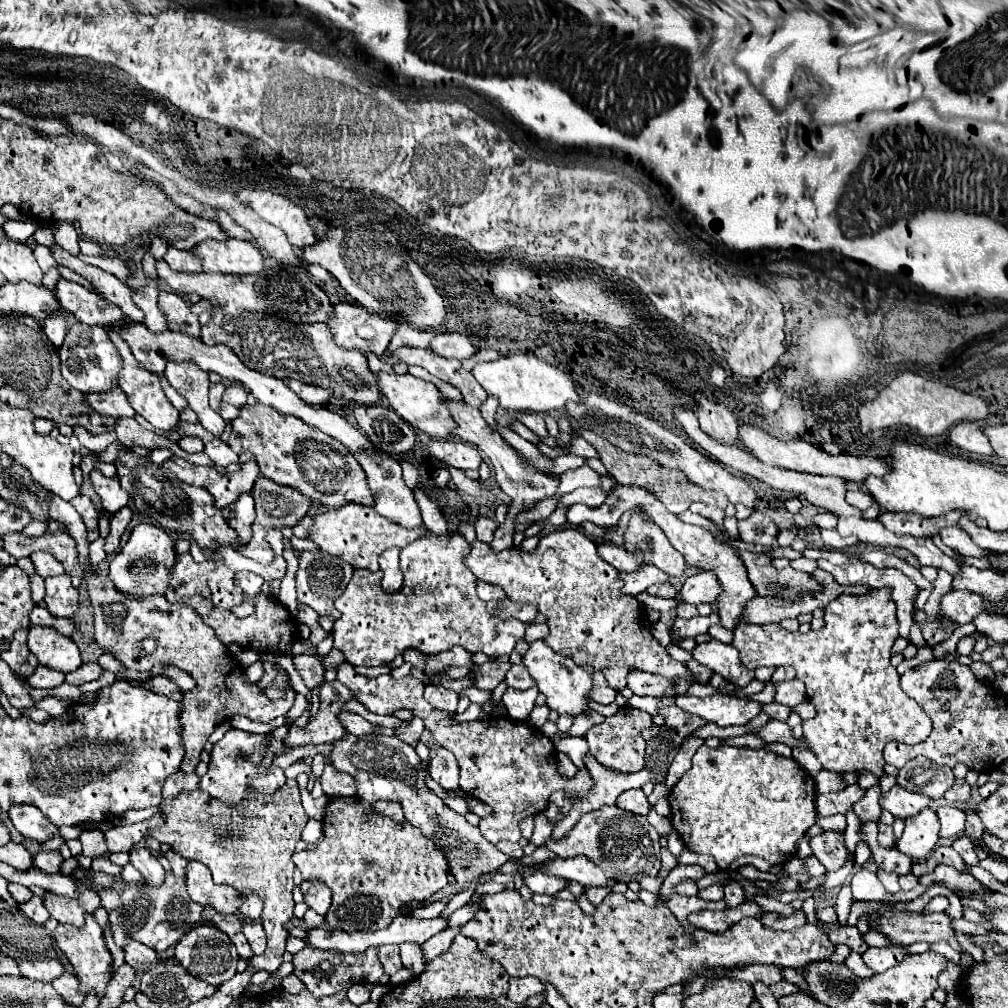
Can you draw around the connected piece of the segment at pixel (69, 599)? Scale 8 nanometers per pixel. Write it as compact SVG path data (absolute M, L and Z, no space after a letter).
M67 573L45 579L45 605L55 617L73 617L79 609L79 593Z

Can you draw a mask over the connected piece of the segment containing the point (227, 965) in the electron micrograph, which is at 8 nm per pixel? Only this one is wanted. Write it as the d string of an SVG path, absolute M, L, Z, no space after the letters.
M197 925L187 935L183 935L175 947L175 957L191 975L195 975L197 979L205 979L211 985L221 985L229 981L235 975L235 967L239 961L237 949L233 947L231 939L211 925Z

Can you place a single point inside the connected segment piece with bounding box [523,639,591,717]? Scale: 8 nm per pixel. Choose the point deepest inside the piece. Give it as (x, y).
(565, 685)

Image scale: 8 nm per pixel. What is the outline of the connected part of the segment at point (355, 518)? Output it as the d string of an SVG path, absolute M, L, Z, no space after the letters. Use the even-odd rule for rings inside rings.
M351 503L341 509L331 509L327 513L313 517L313 527L307 531L305 539L317 543L325 553L341 557L343 561L351 563L357 569L369 569L375 573L375 571L379 571L379 555L385 549L391 549L391 547L403 549L411 541L419 539L425 531L427 531L425 527L419 527L413 531L401 529L397 525L391 525L381 515L377 515L377 511L373 511L373 507ZM357 525L361 525L361 529L357 529Z

